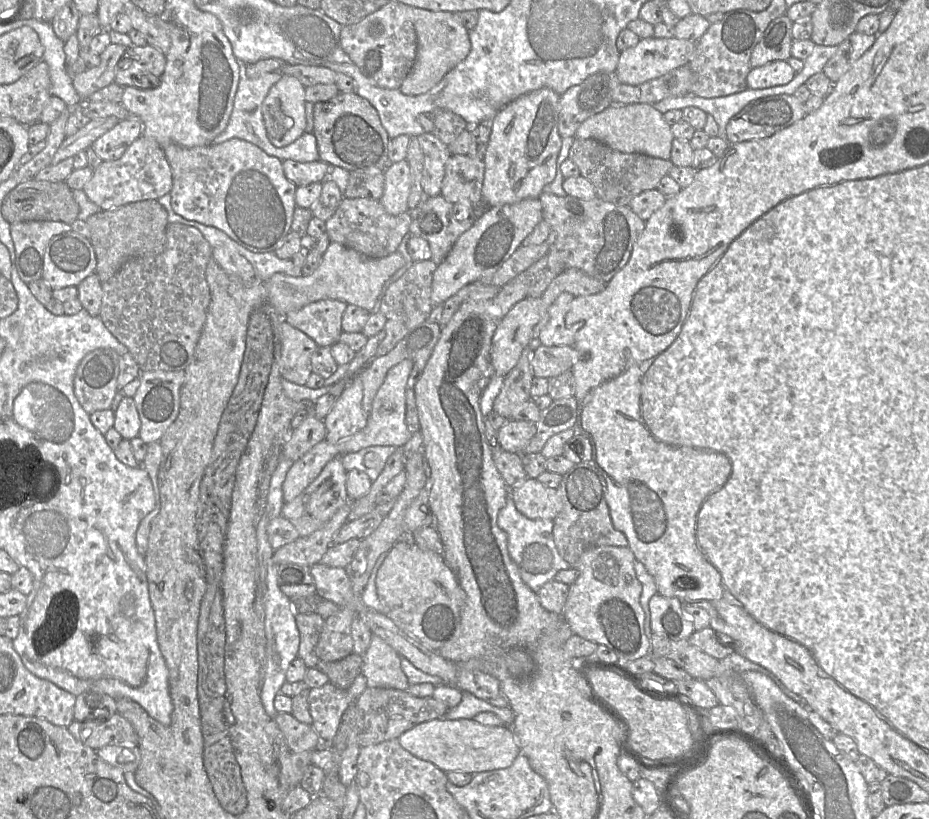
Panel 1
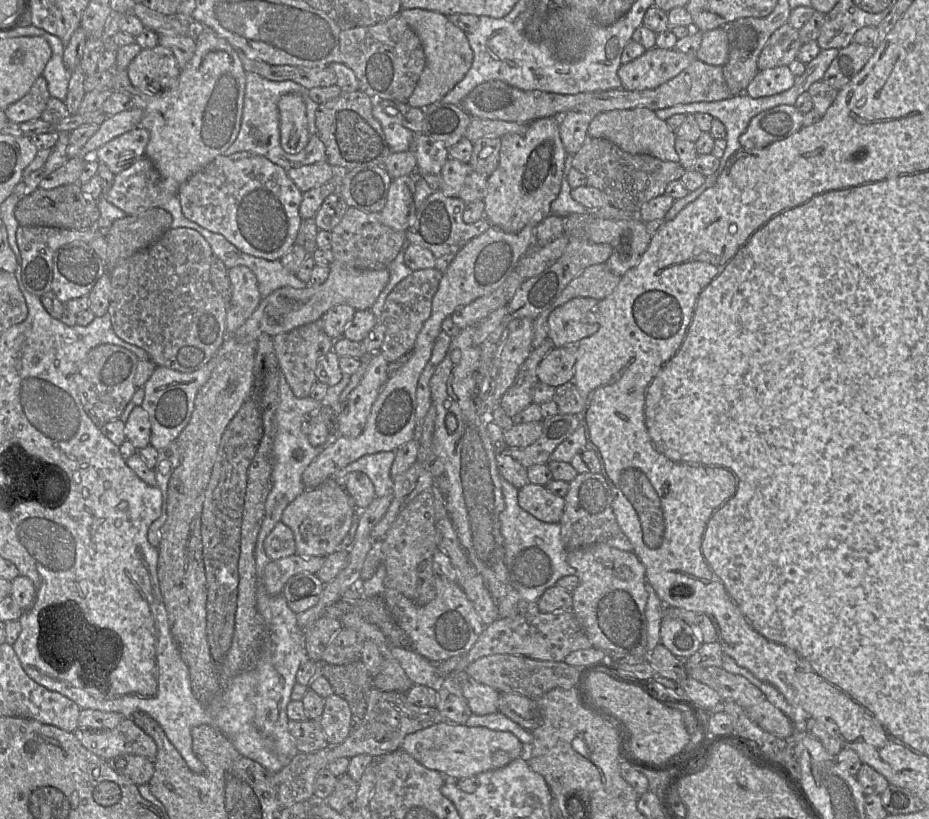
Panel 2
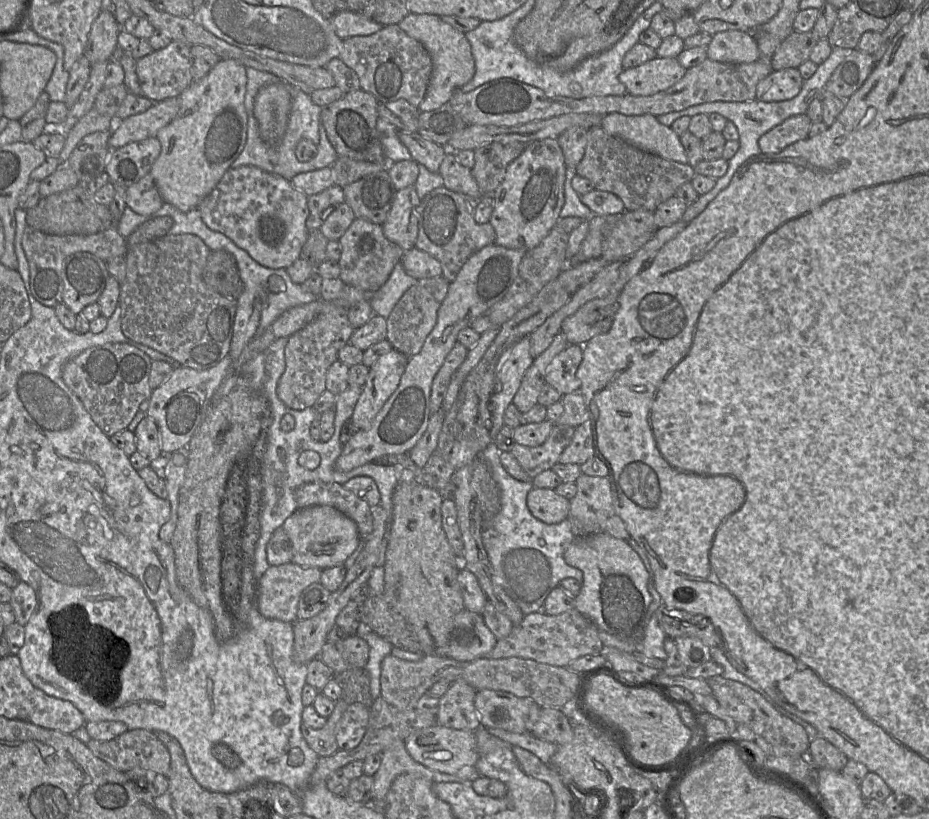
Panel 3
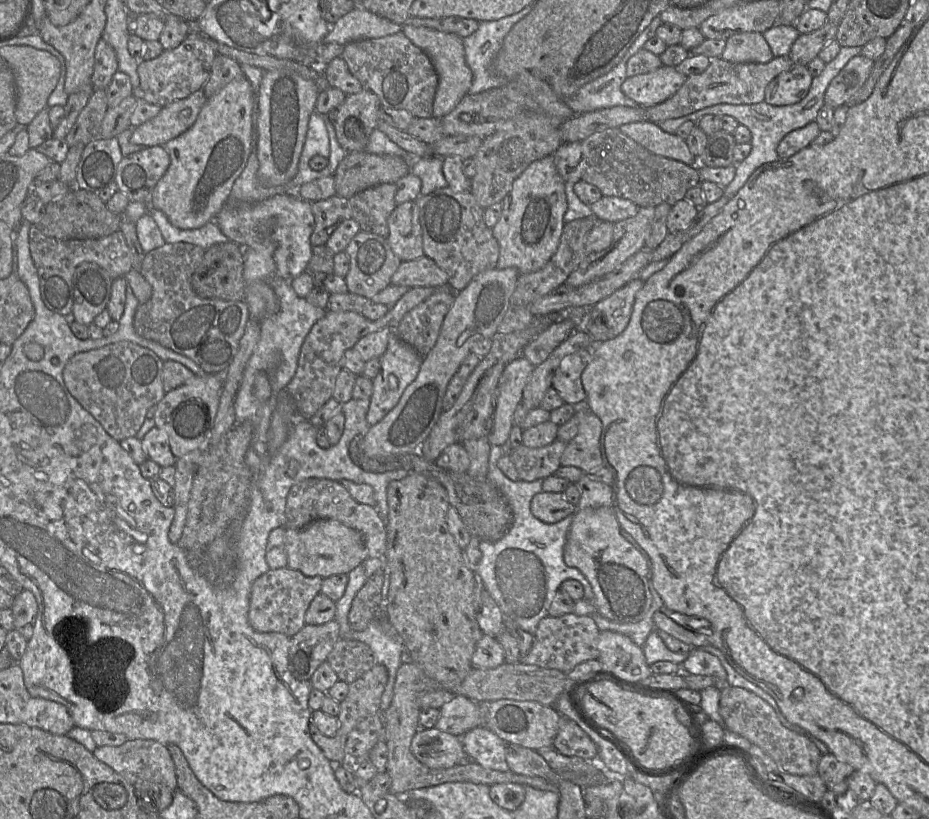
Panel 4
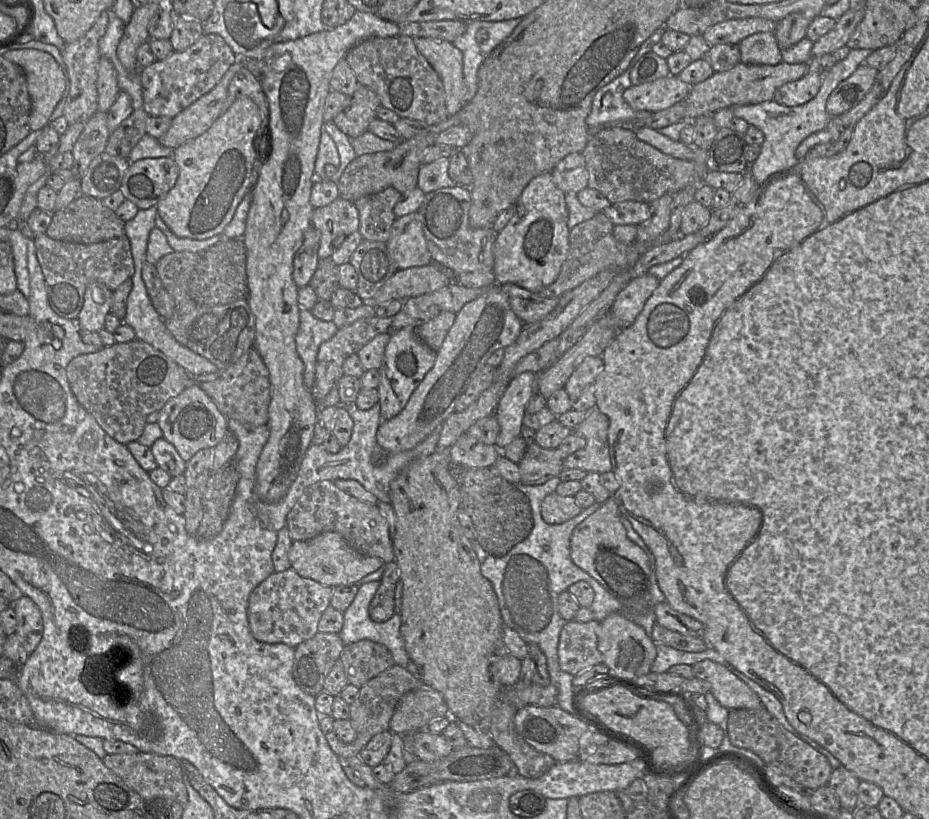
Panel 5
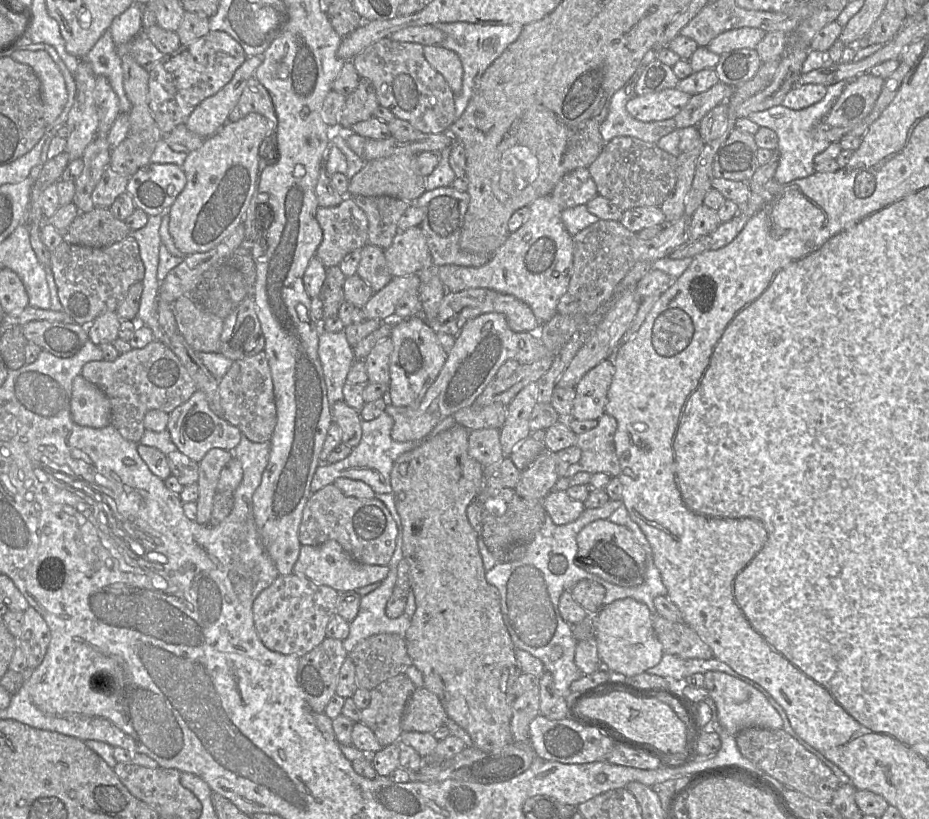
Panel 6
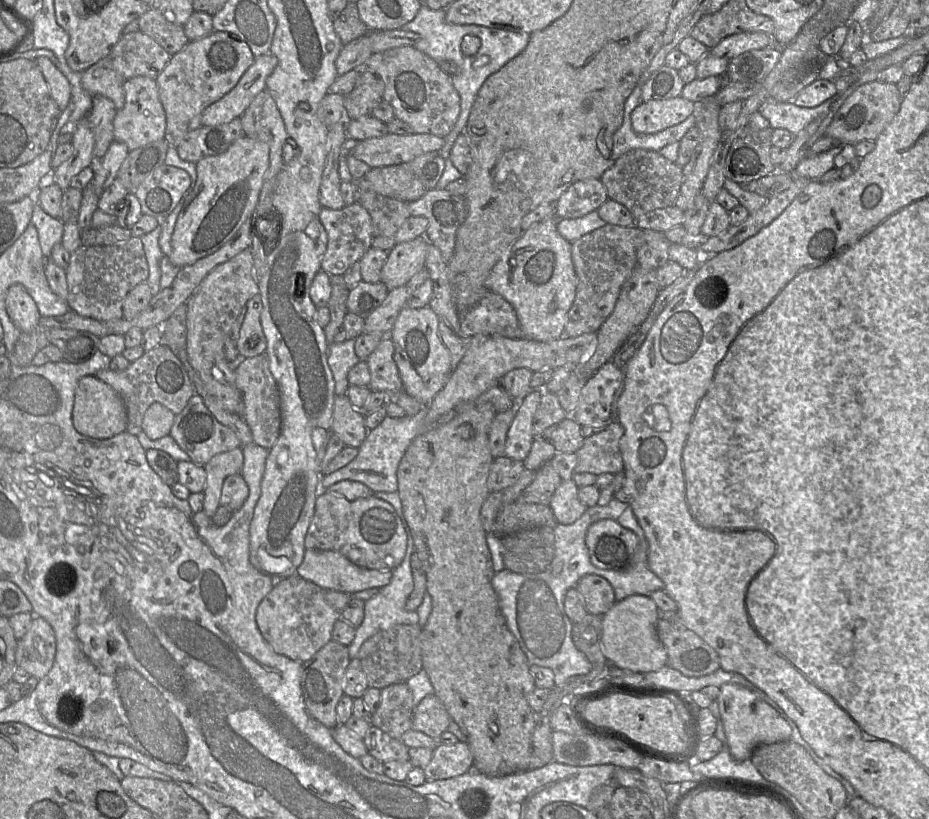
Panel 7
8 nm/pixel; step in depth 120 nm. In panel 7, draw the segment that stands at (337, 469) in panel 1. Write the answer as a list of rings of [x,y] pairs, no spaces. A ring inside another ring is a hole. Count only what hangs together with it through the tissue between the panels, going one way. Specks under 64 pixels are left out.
[[[305,550],[303,561],[297,568],[296,575],[322,589],[352,595],[366,589],[380,589],[386,586],[391,580],[392,571],[367,569],[357,566],[337,551]]]

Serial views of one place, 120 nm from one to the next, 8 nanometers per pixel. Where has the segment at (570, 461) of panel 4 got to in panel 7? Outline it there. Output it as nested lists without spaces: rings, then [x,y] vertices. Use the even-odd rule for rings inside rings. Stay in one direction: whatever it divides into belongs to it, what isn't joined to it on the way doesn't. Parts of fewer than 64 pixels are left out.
[[[612,420],[599,432],[583,439],[575,452],[577,465],[573,469],[573,475],[582,473],[616,475],[623,472],[619,450],[622,435],[623,427],[616,420]]]

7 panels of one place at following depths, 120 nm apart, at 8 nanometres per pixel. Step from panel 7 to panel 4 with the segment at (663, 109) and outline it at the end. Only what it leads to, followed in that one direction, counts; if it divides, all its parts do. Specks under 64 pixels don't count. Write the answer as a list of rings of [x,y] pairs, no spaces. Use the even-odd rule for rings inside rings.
[[[663,65],[652,72],[627,77],[621,90],[641,108],[648,108],[672,97],[686,79],[675,67]]]

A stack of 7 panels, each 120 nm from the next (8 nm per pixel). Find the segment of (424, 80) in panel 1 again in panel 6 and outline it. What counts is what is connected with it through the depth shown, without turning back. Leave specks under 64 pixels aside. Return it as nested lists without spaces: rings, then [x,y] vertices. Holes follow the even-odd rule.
[[[441,45],[424,46],[423,52],[430,65],[443,75],[454,94],[459,95],[464,74],[459,56]]]

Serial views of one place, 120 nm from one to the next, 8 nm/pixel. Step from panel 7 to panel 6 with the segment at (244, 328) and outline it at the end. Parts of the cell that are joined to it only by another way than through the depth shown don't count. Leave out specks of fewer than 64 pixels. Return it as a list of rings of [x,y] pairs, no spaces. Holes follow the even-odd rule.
[[[247,296],[224,319],[219,343],[219,354],[236,361],[264,350],[265,338],[252,296]]]

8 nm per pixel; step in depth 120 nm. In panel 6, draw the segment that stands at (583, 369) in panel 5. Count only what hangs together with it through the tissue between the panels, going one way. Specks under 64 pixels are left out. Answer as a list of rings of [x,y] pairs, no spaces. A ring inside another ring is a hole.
[[[604,360],[587,372],[574,387],[576,396],[571,418],[597,421],[605,412],[608,390],[615,367],[611,360]]]

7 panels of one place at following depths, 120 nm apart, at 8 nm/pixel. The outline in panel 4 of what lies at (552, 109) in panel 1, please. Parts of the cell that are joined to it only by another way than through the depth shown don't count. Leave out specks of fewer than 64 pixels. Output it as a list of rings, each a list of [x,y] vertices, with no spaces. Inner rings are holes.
[[[549,155],[532,162],[513,182],[510,192],[502,200],[502,212],[492,233],[499,244],[497,268],[515,268],[519,274],[531,273],[547,264],[556,252],[565,224],[567,210],[565,182],[557,172],[554,156]]]

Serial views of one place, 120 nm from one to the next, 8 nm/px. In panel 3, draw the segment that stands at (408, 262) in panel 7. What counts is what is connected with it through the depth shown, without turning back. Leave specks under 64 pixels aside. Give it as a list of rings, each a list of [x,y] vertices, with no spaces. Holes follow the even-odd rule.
[[[415,186],[396,191],[391,209],[382,225],[385,237],[404,251],[415,247],[419,201]]]

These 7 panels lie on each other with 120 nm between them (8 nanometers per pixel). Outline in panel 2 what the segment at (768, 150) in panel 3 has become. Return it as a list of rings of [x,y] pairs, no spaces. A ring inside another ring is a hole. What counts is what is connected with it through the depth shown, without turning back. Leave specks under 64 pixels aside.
[[[776,106],[753,117],[745,132],[739,137],[739,142],[743,148],[764,148],[799,131],[803,127],[803,120],[803,113],[795,106]]]

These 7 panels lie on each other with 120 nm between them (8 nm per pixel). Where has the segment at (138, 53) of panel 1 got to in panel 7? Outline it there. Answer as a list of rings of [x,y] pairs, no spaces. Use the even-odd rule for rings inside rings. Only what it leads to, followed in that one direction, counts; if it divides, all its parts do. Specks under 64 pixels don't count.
[[[213,31],[203,38],[189,41],[181,51],[173,54],[156,79],[166,113],[165,139],[168,143],[177,147],[190,130],[200,127],[204,109],[232,90],[254,60],[247,43],[223,31]]]

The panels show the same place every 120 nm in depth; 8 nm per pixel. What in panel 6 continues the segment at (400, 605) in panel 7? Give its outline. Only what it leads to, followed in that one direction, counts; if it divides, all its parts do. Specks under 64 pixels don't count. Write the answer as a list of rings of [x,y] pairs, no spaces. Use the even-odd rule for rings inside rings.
[[[397,526],[396,546],[388,564],[387,577],[372,592],[360,599],[356,617],[349,623],[349,634],[342,641],[346,652],[350,652],[361,640],[381,633],[393,633],[405,637],[411,618],[404,613],[397,618],[389,618],[385,613],[386,604],[392,594],[397,577],[403,543],[403,528]]]

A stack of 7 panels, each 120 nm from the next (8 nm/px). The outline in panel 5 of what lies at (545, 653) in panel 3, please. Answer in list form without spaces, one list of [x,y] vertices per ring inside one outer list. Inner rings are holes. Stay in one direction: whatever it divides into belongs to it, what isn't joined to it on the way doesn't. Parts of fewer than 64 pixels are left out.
[[[598,621],[565,622],[559,637],[558,659],[560,668],[575,676],[603,663],[598,649]]]

